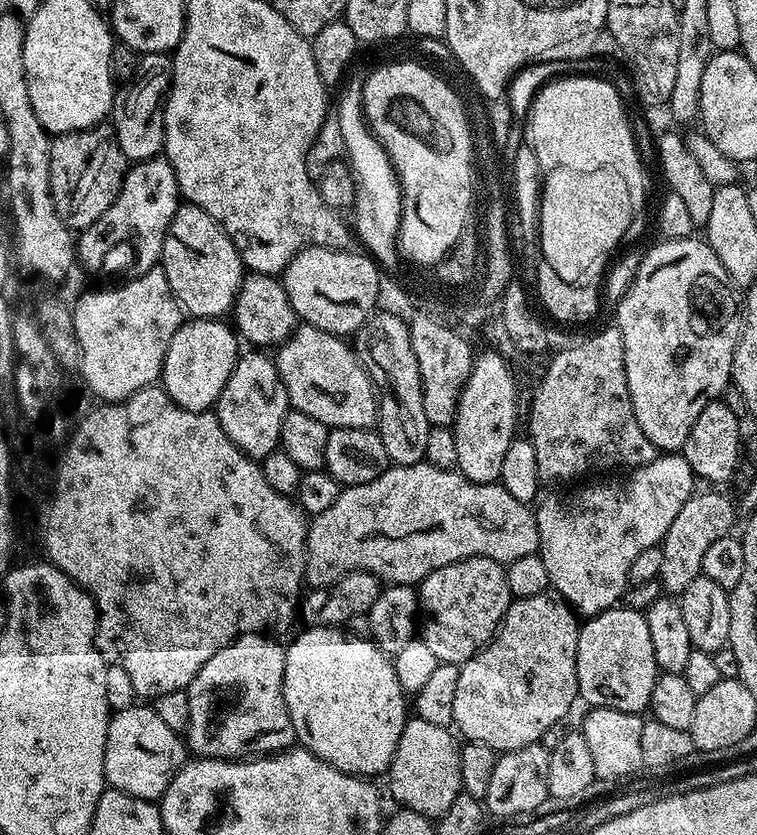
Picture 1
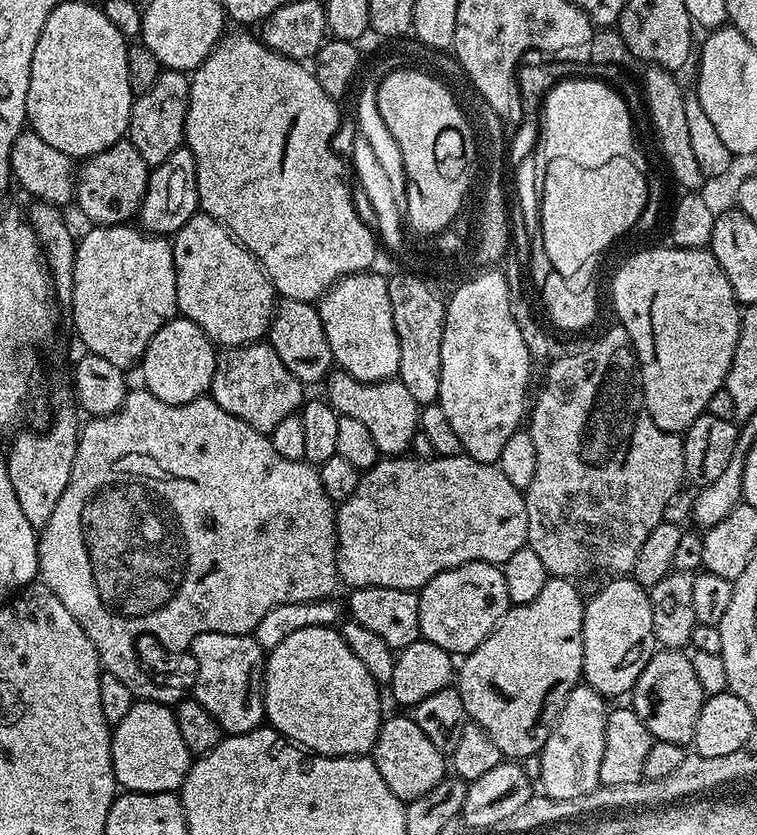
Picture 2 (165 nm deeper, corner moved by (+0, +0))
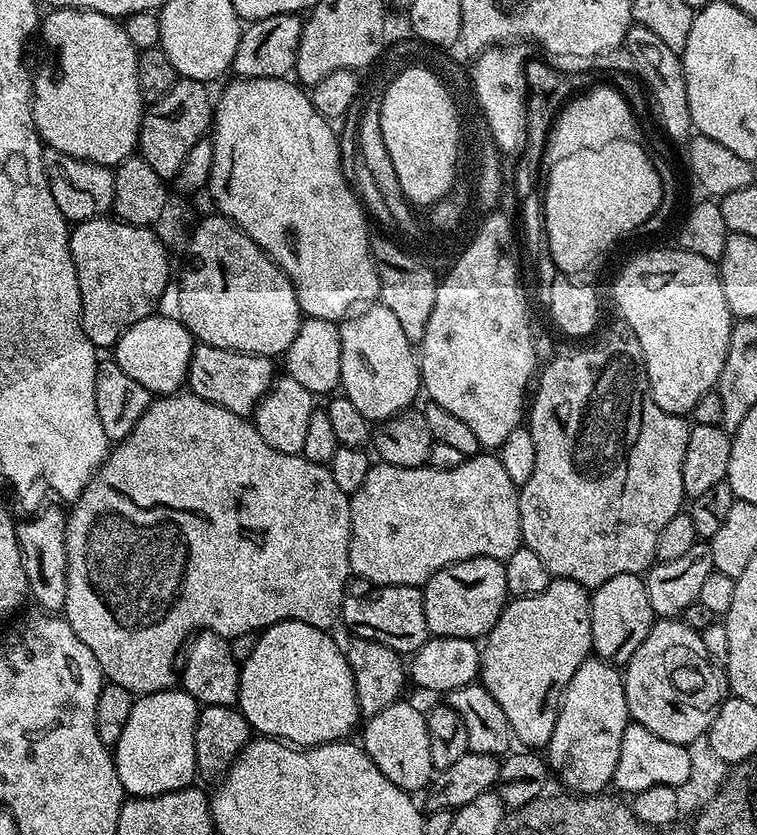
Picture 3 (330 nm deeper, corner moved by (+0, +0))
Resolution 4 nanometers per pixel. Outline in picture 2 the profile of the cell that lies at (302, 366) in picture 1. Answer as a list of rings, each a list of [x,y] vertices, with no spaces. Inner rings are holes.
[[[336,370],[327,377],[327,384],[326,399],[332,409],[341,416],[358,418],[358,422],[365,424],[381,454],[396,458],[407,453],[404,451],[411,446],[412,439],[417,439],[418,436],[420,408],[399,378],[380,380],[377,384],[364,384],[361,380],[355,380],[350,373]]]

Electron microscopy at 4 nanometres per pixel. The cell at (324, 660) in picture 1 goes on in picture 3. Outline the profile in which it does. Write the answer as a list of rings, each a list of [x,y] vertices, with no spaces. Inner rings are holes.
[[[293,620],[271,624],[257,635],[254,654],[240,664],[238,690],[238,707],[253,733],[293,746],[315,746],[343,741],[347,737],[344,735],[355,726],[356,719],[361,719],[351,668],[341,645],[336,645],[328,635],[323,628]]]

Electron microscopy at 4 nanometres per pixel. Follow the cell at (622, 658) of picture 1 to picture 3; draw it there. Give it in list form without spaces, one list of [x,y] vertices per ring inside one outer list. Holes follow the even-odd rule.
[[[618,574],[618,578],[610,578],[601,588],[595,589],[590,596],[592,609],[590,622],[592,623],[592,652],[601,660],[610,664],[623,666],[630,658],[634,658],[634,650],[642,646],[642,638],[650,634],[654,623],[650,598],[646,598],[646,586],[643,579],[637,574]]]

